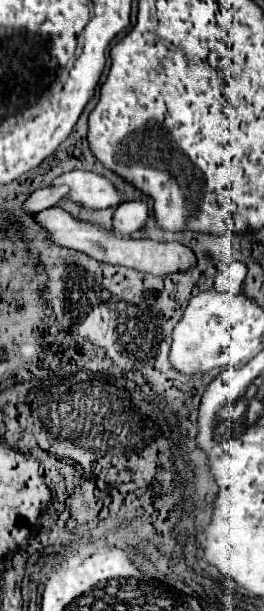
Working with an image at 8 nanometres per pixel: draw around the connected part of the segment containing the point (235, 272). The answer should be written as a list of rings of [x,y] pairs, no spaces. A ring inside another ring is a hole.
[[[232,260],[230,266],[218,274],[214,288],[220,292],[230,292],[230,294],[238,294],[242,290],[242,280],[246,276],[246,264],[240,260]]]

